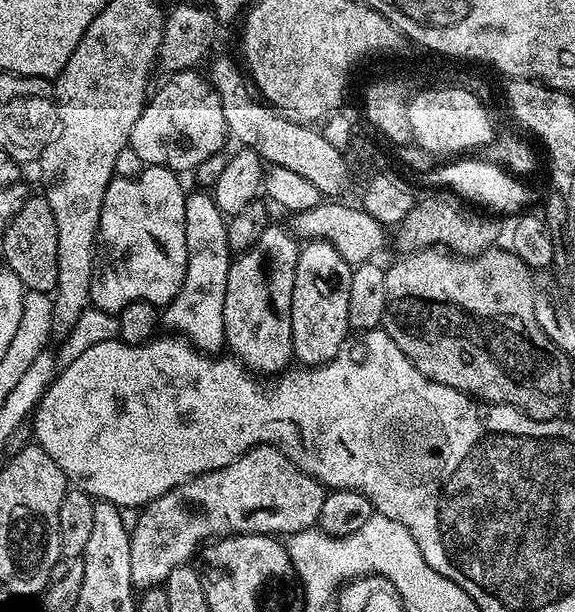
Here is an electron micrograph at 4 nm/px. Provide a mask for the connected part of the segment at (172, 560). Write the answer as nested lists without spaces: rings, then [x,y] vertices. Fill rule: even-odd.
[[[260,444],[248,452],[243,452],[237,460],[222,466],[213,472],[204,472],[201,476],[194,476],[191,480],[184,480],[178,486],[171,488],[166,494],[162,494],[156,500],[150,501],[149,504],[143,505],[139,509],[136,517],[135,526],[131,527],[132,545],[130,546],[130,576],[132,578],[132,587],[137,590],[145,588],[159,588],[167,580],[168,575],[178,566],[189,563],[193,558],[192,555],[199,553],[209,542],[215,542],[226,536],[235,536],[237,534],[291,534],[294,532],[307,532],[317,527],[320,515],[322,514],[322,502],[324,501],[325,487],[320,481],[315,480],[310,474],[306,474],[286,454],[282,454],[280,449],[270,444]]]

